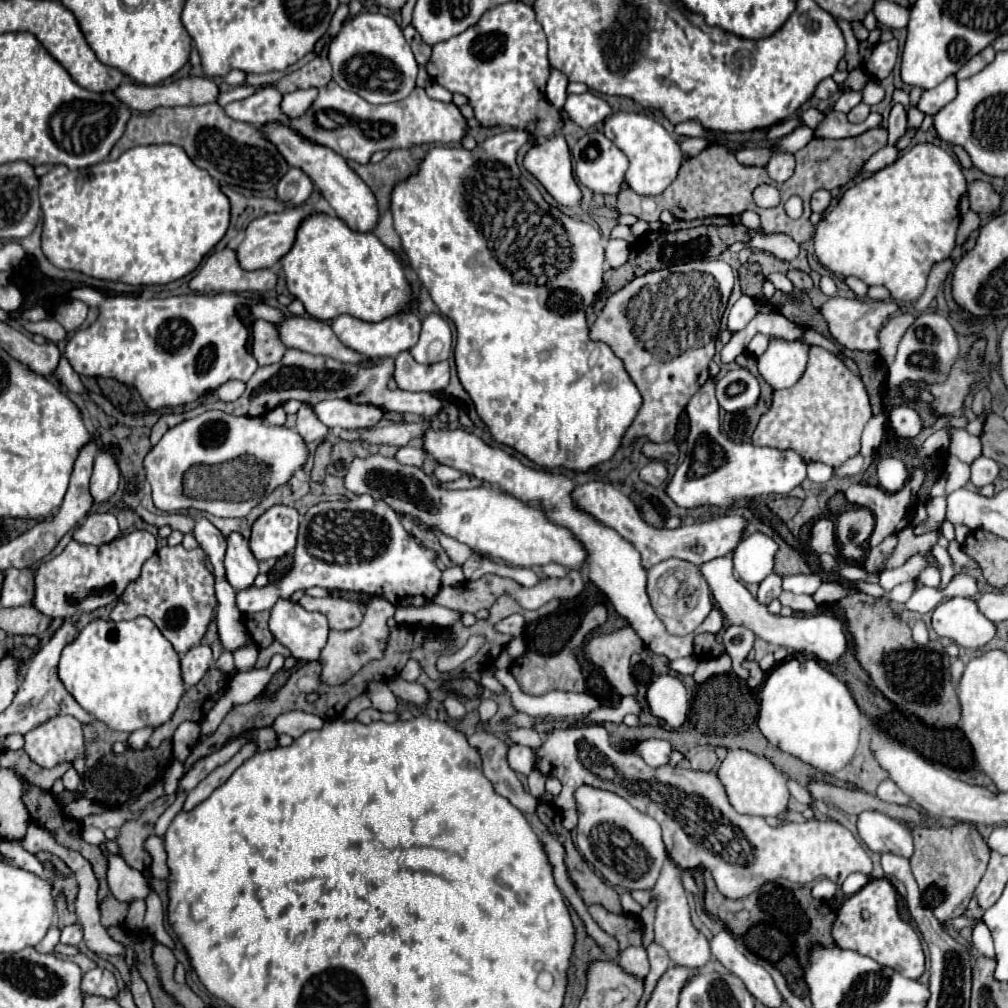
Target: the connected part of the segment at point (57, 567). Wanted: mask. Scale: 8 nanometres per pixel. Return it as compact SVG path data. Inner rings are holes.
M131 531L99 547L71 541L61 555L41 563L37 569L33 607L49 617L73 617L113 603L121 597L123 589L139 577L143 563L155 549L157 541L149 531Z

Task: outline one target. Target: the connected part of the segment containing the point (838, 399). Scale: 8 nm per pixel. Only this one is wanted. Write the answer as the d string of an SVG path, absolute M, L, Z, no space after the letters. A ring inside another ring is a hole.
M809 347L809 361L803 377L789 389L773 393L771 409L761 417L753 445L773 449L795 449L807 463L821 461L831 467L859 455L861 433L871 419L867 389L857 373L823 347Z

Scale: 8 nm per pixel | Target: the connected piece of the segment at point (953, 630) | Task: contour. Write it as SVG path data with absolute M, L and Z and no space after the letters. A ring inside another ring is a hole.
M953 597L933 611L933 629L961 647L979 649L995 637L995 623L979 613L977 601Z

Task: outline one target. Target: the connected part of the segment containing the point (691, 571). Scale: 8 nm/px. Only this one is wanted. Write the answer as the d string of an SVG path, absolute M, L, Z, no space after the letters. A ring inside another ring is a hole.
M667 559L667 561L653 565L649 569L647 593L649 593L651 605L657 613L657 617L667 625L669 633L673 633L673 635L693 633L713 609L711 591L709 591L707 581L701 575L701 569L697 565L691 565L689 561L681 561L681 559Z

